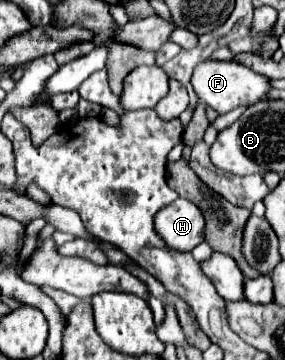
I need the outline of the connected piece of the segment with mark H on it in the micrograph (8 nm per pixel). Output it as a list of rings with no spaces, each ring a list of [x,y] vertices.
[[[177,198],[173,204],[155,214],[155,232],[177,252],[191,252],[197,244],[201,244],[203,228],[205,220],[201,210],[185,198]]]

